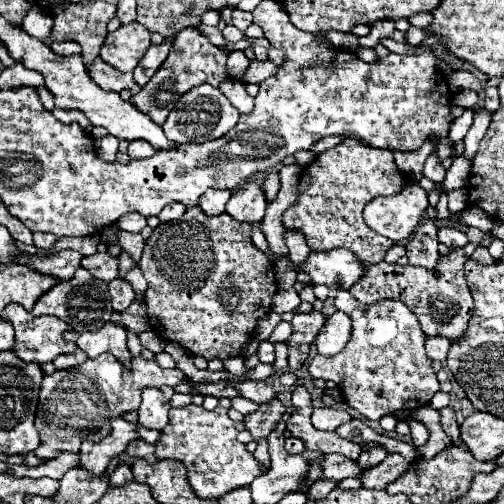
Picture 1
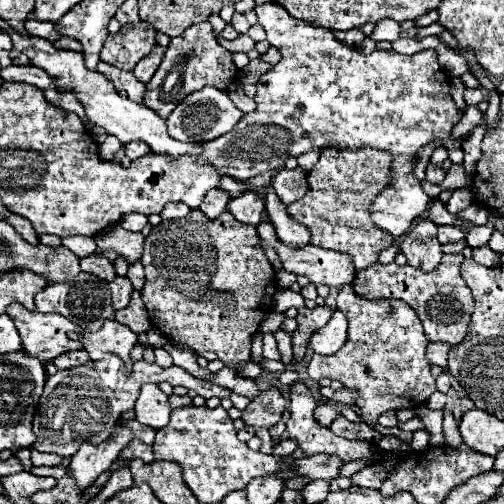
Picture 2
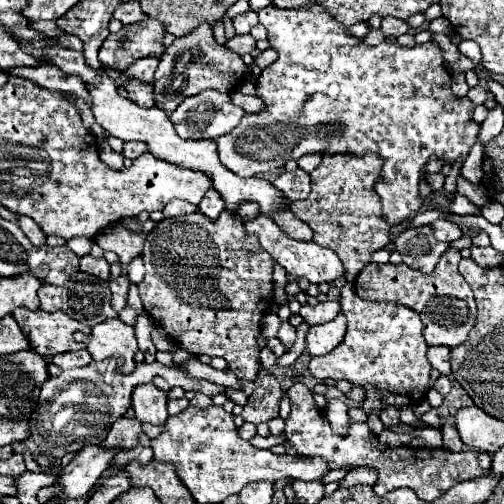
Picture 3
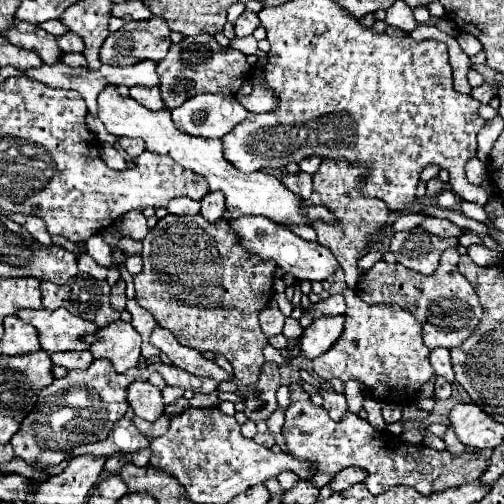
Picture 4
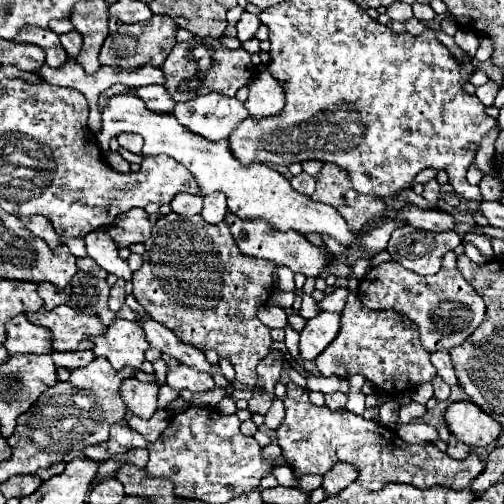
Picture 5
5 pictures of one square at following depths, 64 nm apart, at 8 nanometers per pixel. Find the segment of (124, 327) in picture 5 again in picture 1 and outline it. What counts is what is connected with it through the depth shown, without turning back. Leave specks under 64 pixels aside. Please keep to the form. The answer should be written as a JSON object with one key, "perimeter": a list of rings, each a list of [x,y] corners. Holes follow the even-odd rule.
{"perimeter":[[[104,324],[98,332],[82,332],[76,338],[78,348],[82,348],[88,358],[96,358],[102,352],[110,352],[116,356],[126,368],[130,364],[130,352],[128,352],[128,332],[120,324]]]}

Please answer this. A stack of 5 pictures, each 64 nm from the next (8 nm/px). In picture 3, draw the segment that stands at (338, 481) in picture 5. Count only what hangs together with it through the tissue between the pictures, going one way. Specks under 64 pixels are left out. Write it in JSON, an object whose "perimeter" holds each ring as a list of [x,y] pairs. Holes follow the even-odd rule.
{"perimeter":[[[352,468],[338,484],[340,484],[340,488],[350,488],[356,484],[372,486],[374,482],[376,482],[376,472],[372,468]]]}

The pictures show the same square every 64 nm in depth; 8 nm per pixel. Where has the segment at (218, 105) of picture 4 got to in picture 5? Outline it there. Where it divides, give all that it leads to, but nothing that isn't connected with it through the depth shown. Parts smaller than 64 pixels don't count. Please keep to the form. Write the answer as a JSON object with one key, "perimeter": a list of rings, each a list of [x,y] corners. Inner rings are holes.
{"perimeter":[[[204,94],[174,106],[174,116],[188,130],[204,136],[206,140],[226,140],[236,126],[248,118],[248,110],[236,98],[224,94]]]}

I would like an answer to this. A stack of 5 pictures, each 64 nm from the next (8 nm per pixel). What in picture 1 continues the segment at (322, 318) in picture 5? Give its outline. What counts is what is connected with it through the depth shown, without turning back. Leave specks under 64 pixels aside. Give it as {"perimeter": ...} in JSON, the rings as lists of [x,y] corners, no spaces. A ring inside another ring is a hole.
{"perimeter":[[[334,312],[314,340],[318,352],[322,356],[332,356],[344,350],[346,342],[350,340],[350,330],[350,318],[344,312]]]}

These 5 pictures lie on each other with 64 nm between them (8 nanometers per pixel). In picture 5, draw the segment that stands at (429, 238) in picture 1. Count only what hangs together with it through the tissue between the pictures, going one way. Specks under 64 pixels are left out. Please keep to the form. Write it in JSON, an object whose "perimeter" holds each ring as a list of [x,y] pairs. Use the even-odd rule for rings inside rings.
{"perimeter":[[[402,226],[392,232],[388,252],[392,260],[416,274],[436,274],[442,256],[460,244],[460,236],[452,232],[424,232]]]}

